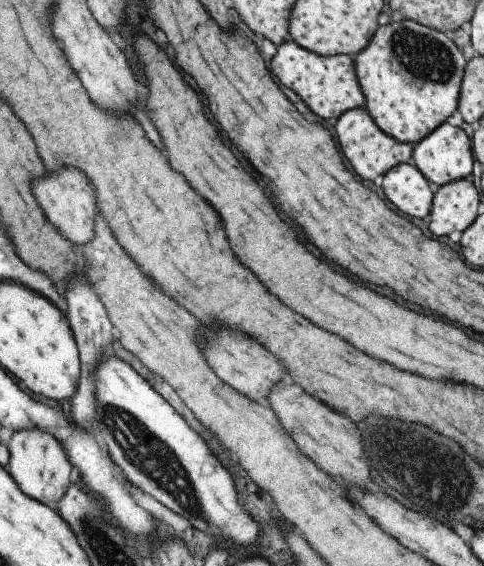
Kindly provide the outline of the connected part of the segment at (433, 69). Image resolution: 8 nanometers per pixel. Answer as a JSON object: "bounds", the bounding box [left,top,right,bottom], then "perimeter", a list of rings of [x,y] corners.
{"bounds":[353,20,468,144],"perimeter":[[[414,20],[392,21],[379,25],[367,48],[353,58],[357,80],[365,97],[363,107],[367,109],[375,124],[395,140],[417,144],[433,130],[437,130],[457,110],[462,78],[468,61],[457,48],[457,44],[445,33]]]}

